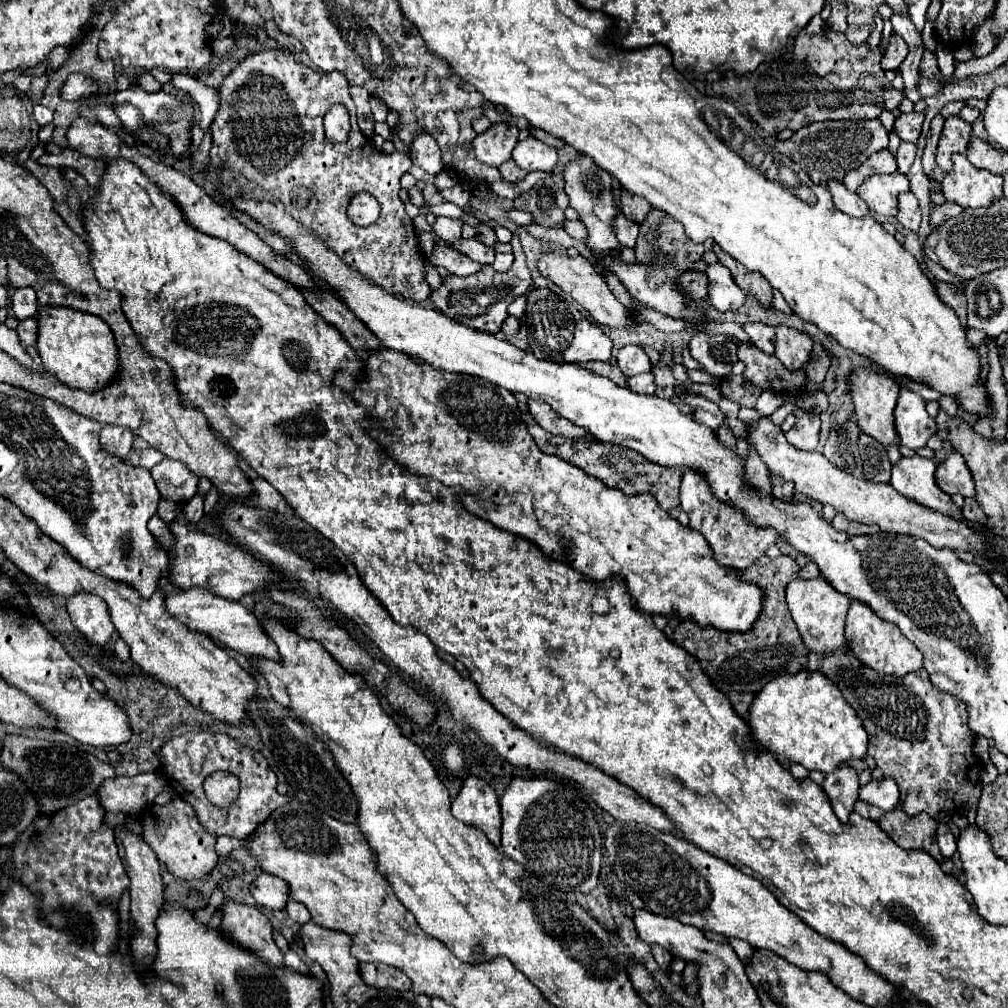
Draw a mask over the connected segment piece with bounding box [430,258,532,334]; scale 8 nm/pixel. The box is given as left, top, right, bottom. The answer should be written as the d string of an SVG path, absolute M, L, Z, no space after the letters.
M516 258L512 268L508 272L496 272L492 266L482 266L480 272L466 276L466 278L458 278L458 276L448 276L440 290L434 290L430 294L432 304L446 314L448 318L472 326L476 330L484 330L490 334L500 332L500 326L504 322L504 318L508 316L508 306L522 296L528 288L532 286L532 278L530 278L530 270L526 268L526 262L522 258Z

